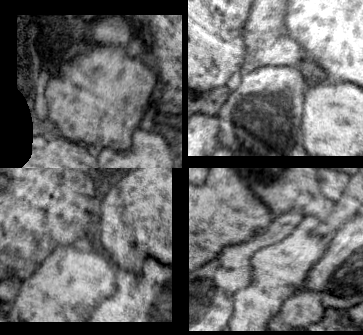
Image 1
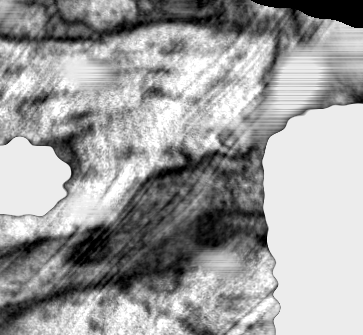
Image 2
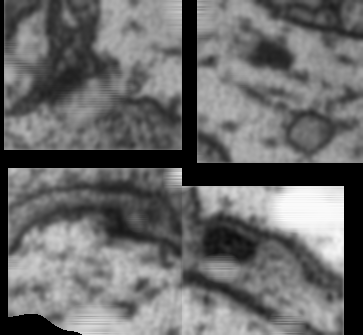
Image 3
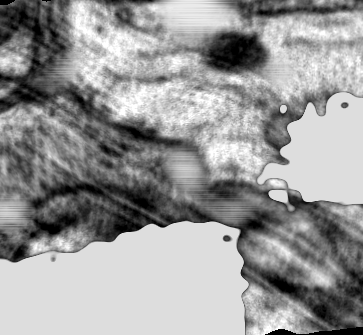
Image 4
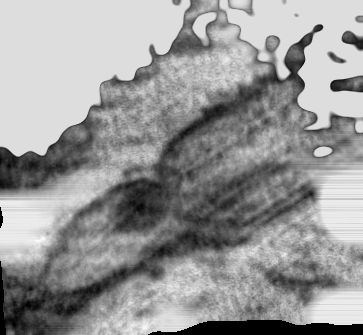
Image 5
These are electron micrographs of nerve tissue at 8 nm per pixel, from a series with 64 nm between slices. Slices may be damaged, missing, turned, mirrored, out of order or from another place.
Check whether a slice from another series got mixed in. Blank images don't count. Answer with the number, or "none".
1

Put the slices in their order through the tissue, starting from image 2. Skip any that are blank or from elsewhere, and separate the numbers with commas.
2, 3, 4, 5

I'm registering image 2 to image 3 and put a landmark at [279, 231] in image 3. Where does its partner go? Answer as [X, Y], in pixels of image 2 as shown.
[49, 234]

